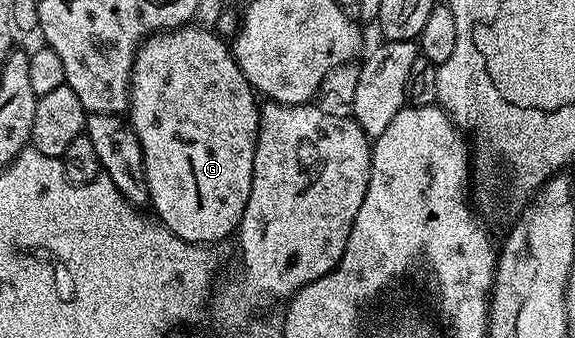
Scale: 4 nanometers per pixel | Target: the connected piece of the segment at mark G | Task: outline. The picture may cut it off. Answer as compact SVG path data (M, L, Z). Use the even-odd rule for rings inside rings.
M187 24L179 26L176 30L152 34L139 46L138 55L134 57L134 68L130 72L128 121L139 138L140 148L143 149L149 203L151 205L154 204L155 210L153 213L156 215L157 221L161 222L163 226L168 227L176 236L180 236L180 240L199 244L214 244L210 242L222 242L229 234L231 237L237 231L238 225L240 225L244 216L244 208L248 204L250 193L252 192L254 153L256 152L256 140L258 139L259 109L260 102L256 97L256 91L238 66L238 61L234 59L233 49L228 45L227 39L219 37L213 29L197 24Z

